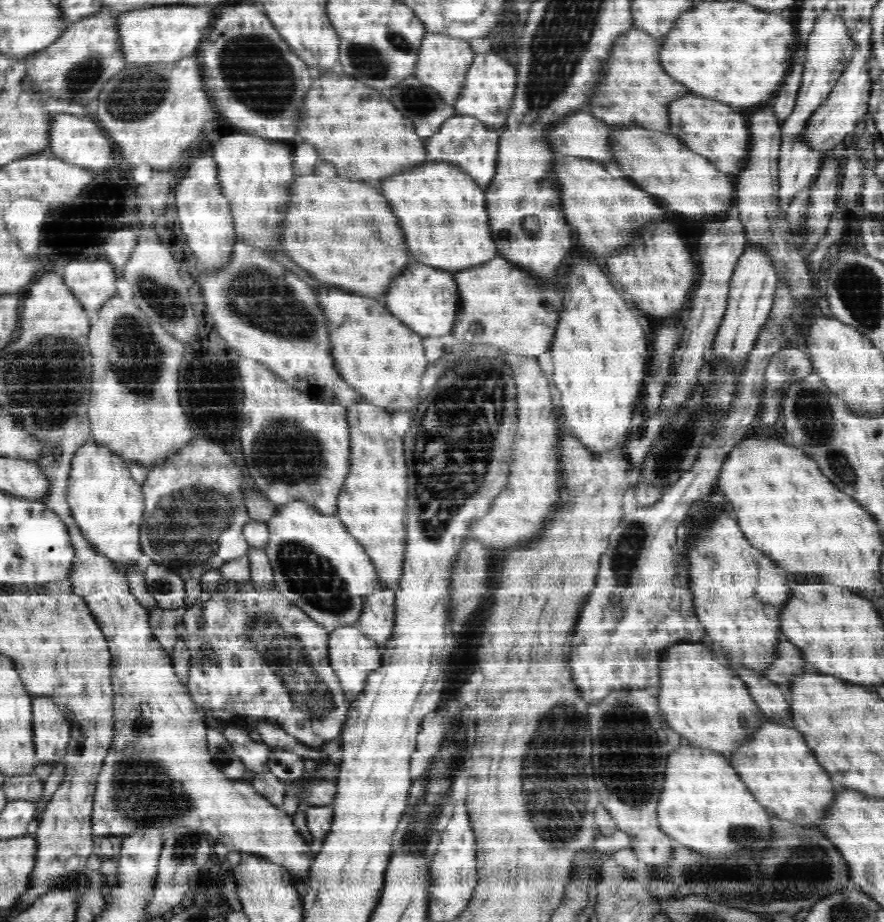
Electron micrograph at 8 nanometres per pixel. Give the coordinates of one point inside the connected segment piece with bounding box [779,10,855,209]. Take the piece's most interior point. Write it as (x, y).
(829, 50)

